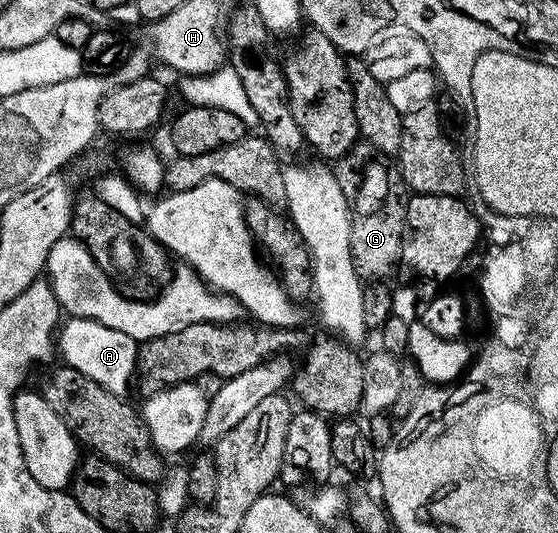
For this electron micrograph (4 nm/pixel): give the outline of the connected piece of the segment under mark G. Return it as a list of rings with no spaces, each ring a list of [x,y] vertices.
[[[359,141],[342,159],[336,160],[332,173],[347,197],[351,217],[351,257],[358,275],[365,281],[385,281],[401,258],[405,232],[406,200],[397,196],[398,180],[380,163],[373,146]]]

